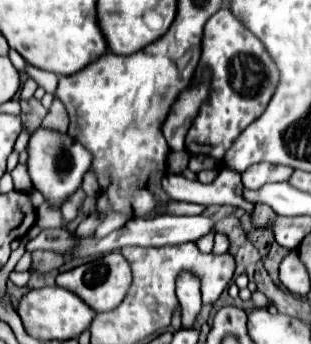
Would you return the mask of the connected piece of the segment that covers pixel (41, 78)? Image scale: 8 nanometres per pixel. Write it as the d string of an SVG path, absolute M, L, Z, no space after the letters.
M25 66L25 70L23 70L29 78L33 78L39 86L43 86L45 90L49 90L49 92L55 92L55 88L57 88L57 76L53 74L53 72L43 72L43 70L37 70L37 68L33 68L33 66Z

